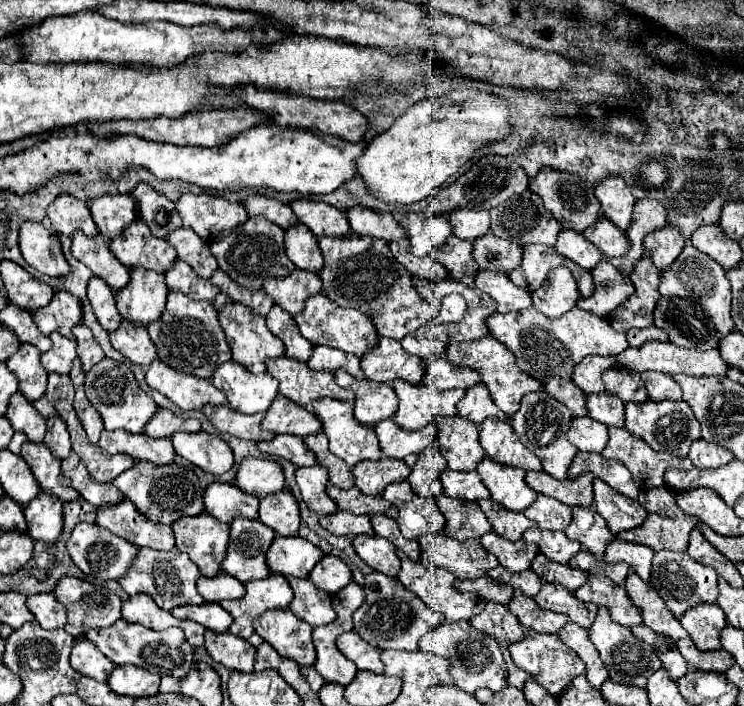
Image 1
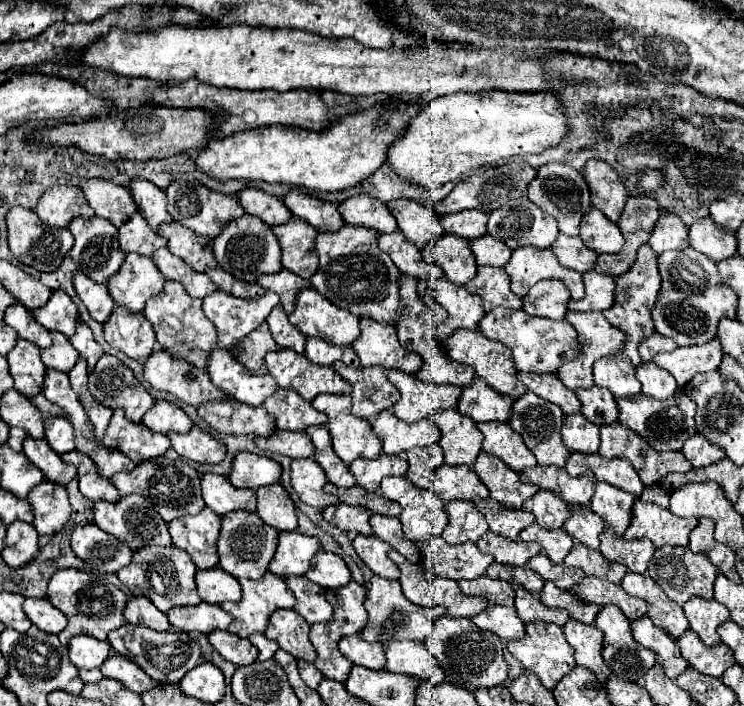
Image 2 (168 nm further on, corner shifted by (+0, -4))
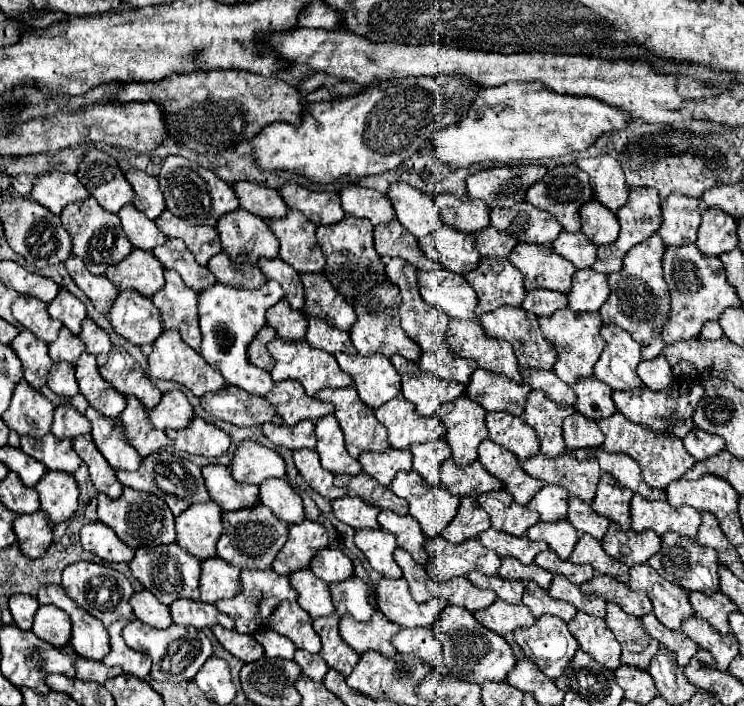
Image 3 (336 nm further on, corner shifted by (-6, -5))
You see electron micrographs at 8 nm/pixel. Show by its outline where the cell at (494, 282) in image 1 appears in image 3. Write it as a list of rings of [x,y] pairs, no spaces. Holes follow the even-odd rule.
[[[482,258],[480,266],[474,272],[466,274],[466,280],[478,296],[478,306],[476,306],[478,316],[484,312],[496,310],[500,306],[520,306],[524,296],[526,296],[522,274],[504,258]]]

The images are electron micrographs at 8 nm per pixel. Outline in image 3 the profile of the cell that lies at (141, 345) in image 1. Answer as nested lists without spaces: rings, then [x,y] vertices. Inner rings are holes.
[[[134,290],[122,292],[108,316],[114,332],[136,346],[154,344],[162,334],[160,312],[150,298],[144,298]]]

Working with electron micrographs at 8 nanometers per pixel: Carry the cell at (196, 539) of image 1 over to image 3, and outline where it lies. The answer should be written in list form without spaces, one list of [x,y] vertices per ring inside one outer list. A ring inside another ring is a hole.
[[[216,502],[190,506],[176,518],[178,544],[194,558],[206,560],[216,556],[216,542],[222,534],[222,510]]]

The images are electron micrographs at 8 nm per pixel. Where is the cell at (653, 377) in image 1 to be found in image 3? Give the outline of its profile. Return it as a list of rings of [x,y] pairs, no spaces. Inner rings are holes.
[[[658,356],[654,360],[642,360],[638,364],[638,376],[644,382],[644,386],[648,386],[650,390],[656,390],[656,392],[666,390],[674,382],[672,366],[666,362],[664,356]]]

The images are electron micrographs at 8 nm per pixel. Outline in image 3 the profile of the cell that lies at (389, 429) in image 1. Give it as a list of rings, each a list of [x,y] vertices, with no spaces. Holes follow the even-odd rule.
[[[402,396],[382,404],[374,414],[388,428],[388,442],[396,450],[408,450],[412,444],[444,436],[444,426],[436,416],[414,414],[414,406]]]

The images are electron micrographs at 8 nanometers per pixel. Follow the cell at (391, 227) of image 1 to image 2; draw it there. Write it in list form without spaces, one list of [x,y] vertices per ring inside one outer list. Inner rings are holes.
[[[366,193],[348,197],[338,205],[338,211],[350,225],[364,225],[376,229],[378,233],[392,233],[396,229],[394,215],[388,211],[388,207]]]

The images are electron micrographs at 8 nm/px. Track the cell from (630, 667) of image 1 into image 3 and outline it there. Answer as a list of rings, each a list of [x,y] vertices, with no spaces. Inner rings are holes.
[[[608,604],[606,624],[622,644],[622,664],[634,668],[648,668],[648,662],[658,652],[658,642],[646,634],[640,620],[632,614],[626,614],[620,606]]]

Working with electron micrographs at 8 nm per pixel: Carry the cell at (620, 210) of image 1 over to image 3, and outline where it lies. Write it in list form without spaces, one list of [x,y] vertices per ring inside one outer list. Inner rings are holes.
[[[602,154],[596,158],[580,158],[576,160],[576,166],[590,176],[590,186],[600,204],[612,212],[624,206],[628,198],[628,184],[620,164],[612,156]]]

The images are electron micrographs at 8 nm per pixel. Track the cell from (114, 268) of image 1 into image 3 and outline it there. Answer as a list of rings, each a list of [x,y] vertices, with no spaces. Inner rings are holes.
[[[88,198],[86,202],[74,202],[68,204],[62,212],[62,224],[72,236],[72,252],[74,256],[82,258],[88,272],[102,276],[106,274],[108,266],[114,266],[116,262],[124,260],[132,252],[132,244],[124,236],[124,230],[120,226],[120,218],[112,212],[106,212],[94,198]]]

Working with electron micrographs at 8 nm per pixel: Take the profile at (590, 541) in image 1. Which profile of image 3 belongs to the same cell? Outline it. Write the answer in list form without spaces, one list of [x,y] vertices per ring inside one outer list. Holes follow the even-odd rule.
[[[570,498],[568,502],[568,518],[566,518],[578,532],[586,532],[590,536],[594,536],[596,540],[602,540],[608,526],[610,526],[610,520],[596,514],[590,504],[582,502],[580,498]]]

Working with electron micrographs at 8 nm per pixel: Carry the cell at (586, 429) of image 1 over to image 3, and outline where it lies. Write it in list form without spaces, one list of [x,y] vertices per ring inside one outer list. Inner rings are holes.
[[[574,412],[564,420],[564,442],[566,450],[600,448],[604,442],[604,434],[594,420],[588,420],[580,412]]]

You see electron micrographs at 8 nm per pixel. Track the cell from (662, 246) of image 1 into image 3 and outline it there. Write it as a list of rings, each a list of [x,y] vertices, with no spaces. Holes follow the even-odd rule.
[[[670,194],[662,202],[662,226],[658,230],[666,246],[684,246],[696,242],[700,226],[700,206],[684,194]]]

